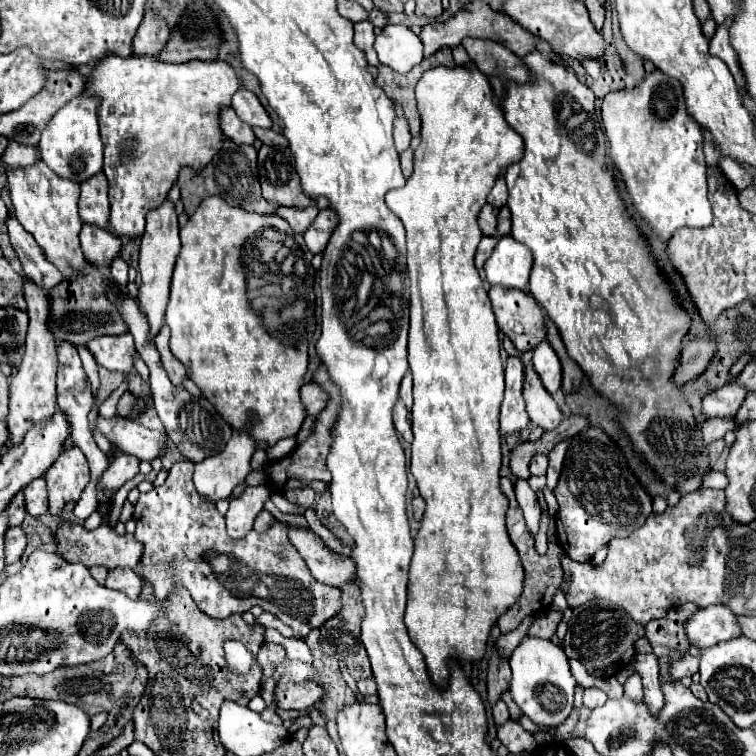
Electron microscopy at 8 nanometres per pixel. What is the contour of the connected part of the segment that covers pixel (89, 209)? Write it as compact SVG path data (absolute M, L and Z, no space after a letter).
M102 172L82 182L82 194L78 200L78 208L80 208L80 218L84 222L96 224L100 228L108 226L108 216L110 216L108 182Z

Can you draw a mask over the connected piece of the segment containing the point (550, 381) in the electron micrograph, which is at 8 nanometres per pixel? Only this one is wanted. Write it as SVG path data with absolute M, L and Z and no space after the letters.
M548 340L540 342L534 348L534 356L532 356L532 364L536 374L540 376L544 388L554 394L560 390L560 380L562 380L562 370L560 370L560 360L554 354L552 346L548 344Z

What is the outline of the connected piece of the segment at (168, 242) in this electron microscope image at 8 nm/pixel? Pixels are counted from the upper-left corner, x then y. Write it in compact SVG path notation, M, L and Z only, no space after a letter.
M168 198L154 210L146 214L146 230L142 234L142 248L140 248L140 294L138 302L142 312L146 314L150 322L150 334L156 336L160 326L164 324L164 312L166 312L166 302L170 296L170 276L176 264L176 256L180 252L180 238L178 238L178 214L174 208L174 202Z

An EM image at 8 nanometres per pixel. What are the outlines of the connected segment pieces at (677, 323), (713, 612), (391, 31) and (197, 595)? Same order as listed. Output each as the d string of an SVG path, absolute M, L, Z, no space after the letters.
M538 50L530 52L528 56L524 56L522 62L524 62L524 66L528 68L528 72L530 72L530 76L534 80L528 80L524 84L506 82L504 84L506 90L504 90L502 110L504 110L506 122L524 138L526 150L524 150L524 158L520 162L516 162L516 164L510 164L510 168L506 168L504 176L506 176L506 182L508 182L508 190L510 190L510 196L508 196L508 208L512 212L512 232L510 234L512 234L514 240L518 240L524 246L528 246L532 250L532 256L534 256L534 266L532 266L532 272L530 272L530 292L544 306L544 310L548 312L550 320L558 326L570 358L574 358L580 364L580 368L586 372L586 376L590 378L594 388L604 398L608 398L612 404L616 404L622 410L620 422L626 426L626 434L630 436L630 440L634 444L634 450L646 458L646 462L666 480L666 484L676 486L682 492L692 492L692 490L700 488L700 476L710 472L708 450L702 446L702 436L700 436L700 432L696 428L696 422L694 422L690 406L682 400L680 386L670 382L670 374L672 374L674 364L676 364L676 360L680 356L680 344L682 344L682 340L684 340L684 336L688 332L690 318L686 316L684 310L680 310L680 306L674 300L668 284L658 274L658 268L656 268L654 260L650 258L638 228L630 220L630 216L628 216L628 212L626 212L626 208L624 208L624 204L622 204L622 200L618 196L612 170L610 170L610 166L604 166L604 162L606 162L606 136L600 130L596 114L594 114L594 100L596 98L594 98L592 90L586 84L582 84L576 78L574 72L570 72L562 64L556 64L556 62L544 58Z
M710 606L696 610L684 622L684 632L688 642L698 648L708 648L742 634L736 616L726 606Z
M388 24L380 36L376 36L376 42L374 42L374 50L378 52L378 60L390 68L394 68L396 72L410 72L418 62L422 62L422 42L416 34L410 32L408 26L394 26L394 24Z
M190 460L176 462L166 482L140 494L134 506L134 538L142 544L138 574L152 584L158 600L166 600L176 586L184 586L198 608L212 618L242 614L258 604L288 624L296 638L306 638L312 628L340 612L336 588L316 582L298 550L290 546L286 536L290 524L274 520L266 532L250 530L246 538L232 540L226 534L224 516L210 502L202 502L194 490L192 472Z

